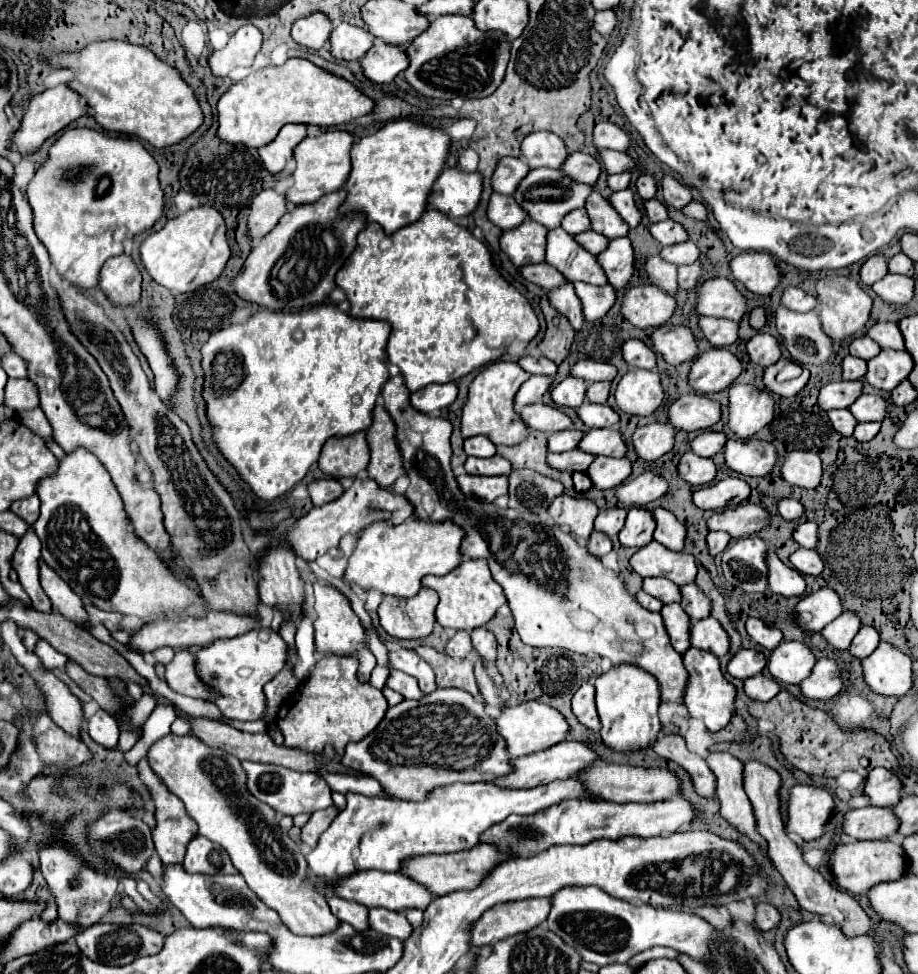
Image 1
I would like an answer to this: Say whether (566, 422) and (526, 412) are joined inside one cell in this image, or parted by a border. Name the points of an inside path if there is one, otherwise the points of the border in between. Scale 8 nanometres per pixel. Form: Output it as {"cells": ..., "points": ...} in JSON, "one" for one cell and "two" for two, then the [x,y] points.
{"cells":"one","points":[[546,416]]}

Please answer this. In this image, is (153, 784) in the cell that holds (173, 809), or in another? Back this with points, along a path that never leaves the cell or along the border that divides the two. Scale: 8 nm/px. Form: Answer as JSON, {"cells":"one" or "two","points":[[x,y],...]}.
{"cells":"one","points":[[161,798]]}

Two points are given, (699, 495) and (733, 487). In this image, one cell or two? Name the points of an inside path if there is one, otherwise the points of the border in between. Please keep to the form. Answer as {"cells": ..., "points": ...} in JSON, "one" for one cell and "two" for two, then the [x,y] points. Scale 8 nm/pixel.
{"cells":"one","points":[[716,497]]}

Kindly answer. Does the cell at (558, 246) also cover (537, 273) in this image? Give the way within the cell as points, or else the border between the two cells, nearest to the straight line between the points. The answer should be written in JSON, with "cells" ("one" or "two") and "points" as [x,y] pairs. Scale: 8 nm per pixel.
{"cells":"two","points":[[545,261],[549,265],[552,265],[554,268],[560,270],[560,272],[563,272],[564,276],[566,276],[566,278],[569,280],[569,283]]}

